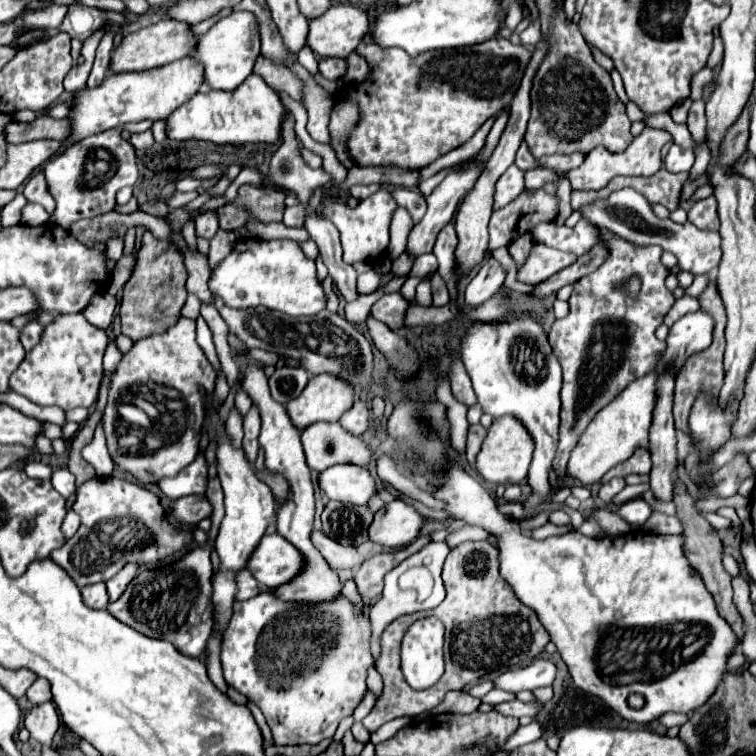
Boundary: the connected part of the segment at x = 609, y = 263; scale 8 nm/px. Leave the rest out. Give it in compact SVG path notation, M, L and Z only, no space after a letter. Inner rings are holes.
M580 220L574 228L568 228L564 224L556 226L550 222L530 228L530 236L536 242L574 253L577 257L596 244L596 234L598 242L608 248L608 260L604 260L604 264L596 272L574 282L573 292L568 300L570 314L562 320L556 320L554 328L548 334L552 352L562 366L564 378L560 392L560 444L554 458L554 472L558 474L558 478L564 478L568 456L590 420L594 420L594 416L604 406L608 406L632 380L644 376L658 364L658 354L664 350L666 342L660 342L654 332L674 304L672 292L664 286L668 268L664 268L664 264L660 262L662 248L640 248L604 228L594 228L592 224L588 224L588 220ZM630 274L638 276L640 280L638 298L630 298L622 286L622 280L630 280Z

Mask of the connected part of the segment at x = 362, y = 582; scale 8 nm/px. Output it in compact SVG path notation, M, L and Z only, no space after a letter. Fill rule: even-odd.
M418 536L412 544L408 544L406 548L394 550L394 552L382 552L382 554L374 554L370 556L358 570L358 574L354 576L356 586L360 596L364 596L364 600L376 600L382 592L382 578L386 572L390 572L392 568L396 568L402 560L406 560L408 556L412 556L414 552L418 552L422 546L428 544L428 536Z

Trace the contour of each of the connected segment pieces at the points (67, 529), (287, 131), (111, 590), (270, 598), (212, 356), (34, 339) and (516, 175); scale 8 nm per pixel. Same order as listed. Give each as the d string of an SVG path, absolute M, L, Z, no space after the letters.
M68 512L66 514L66 518L64 518L64 524L62 524L62 534L66 536L66 538L72 538L76 532L78 532L78 528L80 528L80 518L76 516L76 512Z
M286 108L282 146L276 150L268 164L268 184L278 190L294 192L300 204L308 204L312 192L324 184L332 182L332 176L326 170L312 170L298 148L294 136L294 114Z
M126 564L112 580L106 582L110 600L118 600L118 596L124 594L124 588L128 588L128 584L134 580L136 572L138 572L138 566L136 564Z
M266 590L266 592L260 592L258 596L246 600L246 602L236 602L234 604L234 616L232 616L232 620L230 620L230 624L228 624L226 632L224 632L224 638L222 638L222 654L220 654L220 658L222 658L224 678L226 678L228 686L232 686L240 694L244 694L248 700L252 700L262 710L262 714L266 716L266 722L268 722L268 726L272 730L276 746L320 744L322 740L334 736L338 724L344 718L352 716L354 708L360 704L360 700L368 692L368 686L366 686L368 668L374 666L372 650L370 650L370 636L372 636L372 630L370 630L370 624L368 624L368 606L364 604L362 608L356 610L354 602L350 598L346 598L344 594L336 596L336 600L332 600L332 604L292 604L292 602L284 602L278 596L274 596L272 590Z
M198 316L196 318L196 334L198 334L198 338L196 338L196 342L200 344L200 348L204 350L204 354L206 354L206 358L208 358L208 362L214 366L214 370L222 370L222 366L220 366L220 360L218 360L218 354L216 354L216 348L214 348L214 340L212 340L212 332L210 332L210 328L208 328L208 324L206 324L206 320L202 318L202 316Z
M28 324L22 328L22 334L20 334L20 340L22 340L22 346L26 352L30 352L36 344L40 344L40 336L44 332L44 326L42 324Z
M510 166L496 182L494 190L494 208L504 208L504 204L510 204L516 200L516 196L524 190L524 172L516 166Z

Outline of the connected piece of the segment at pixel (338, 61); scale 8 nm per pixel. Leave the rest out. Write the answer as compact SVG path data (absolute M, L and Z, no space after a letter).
M322 58L318 64L322 76L330 78L330 80L338 80L342 78L344 70L346 70L346 62L342 58Z

